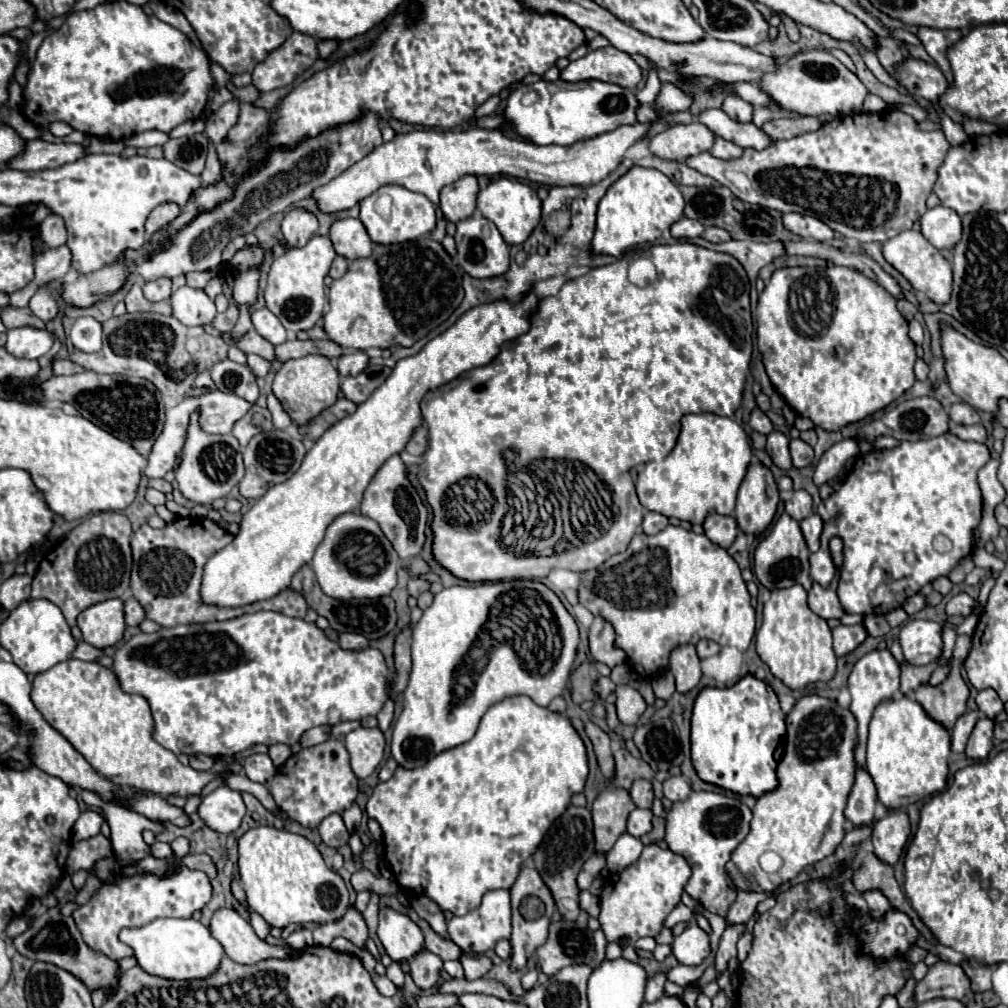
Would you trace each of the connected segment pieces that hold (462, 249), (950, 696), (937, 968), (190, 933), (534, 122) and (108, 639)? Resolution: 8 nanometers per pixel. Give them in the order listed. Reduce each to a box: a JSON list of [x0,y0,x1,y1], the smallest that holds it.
[[456,215,510,279],[912,667,968,731],[916,961,972,1001],[120,917,224,979],[506,79,640,145],[78,599,124,647]]

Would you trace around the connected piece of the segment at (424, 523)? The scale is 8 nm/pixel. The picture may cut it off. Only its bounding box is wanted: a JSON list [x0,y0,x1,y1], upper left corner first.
[360,455,432,561]

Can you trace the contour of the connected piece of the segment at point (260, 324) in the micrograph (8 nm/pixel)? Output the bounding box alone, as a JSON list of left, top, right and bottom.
[252,307,288,345]

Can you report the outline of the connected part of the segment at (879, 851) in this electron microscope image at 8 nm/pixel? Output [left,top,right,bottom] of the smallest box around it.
[872,809,910,865]

